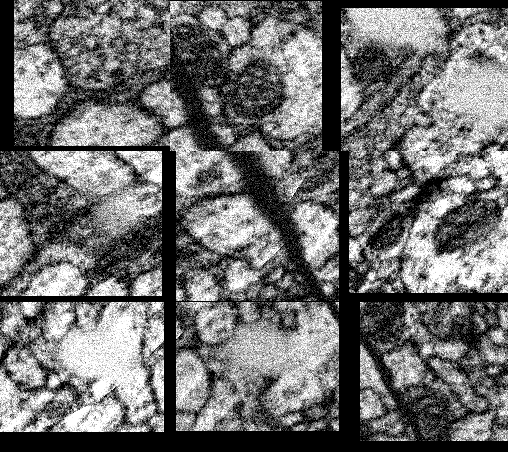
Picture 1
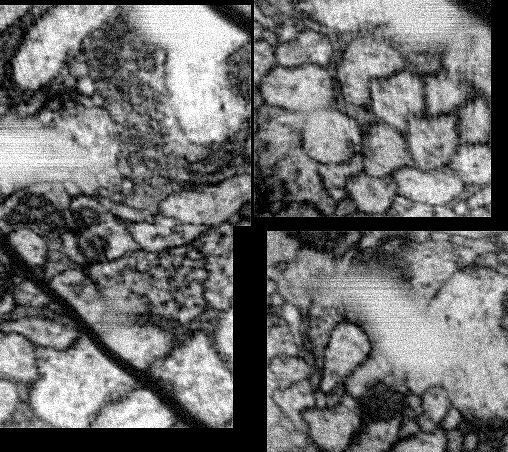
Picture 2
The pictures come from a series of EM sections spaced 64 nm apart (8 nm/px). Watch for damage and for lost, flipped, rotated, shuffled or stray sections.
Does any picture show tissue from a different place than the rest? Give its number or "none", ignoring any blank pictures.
none

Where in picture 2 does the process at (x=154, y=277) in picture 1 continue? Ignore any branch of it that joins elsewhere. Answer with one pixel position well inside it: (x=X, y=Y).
(x=392, y=104)

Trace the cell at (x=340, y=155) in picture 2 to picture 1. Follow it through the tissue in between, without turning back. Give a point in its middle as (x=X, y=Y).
(x=186, y=384)

